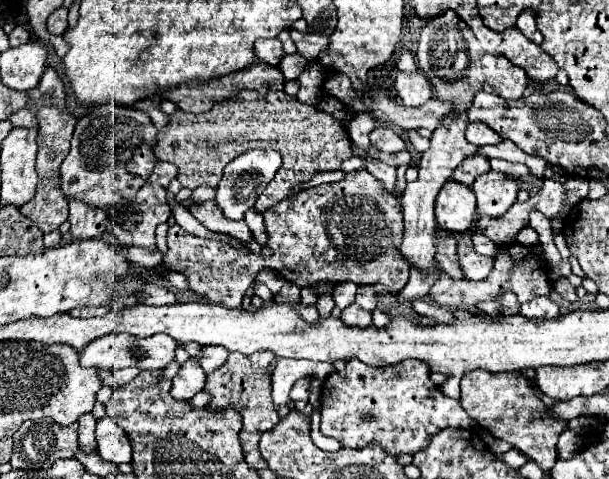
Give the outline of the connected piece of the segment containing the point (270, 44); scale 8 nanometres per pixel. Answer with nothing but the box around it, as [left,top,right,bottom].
[255,39,283,67]

